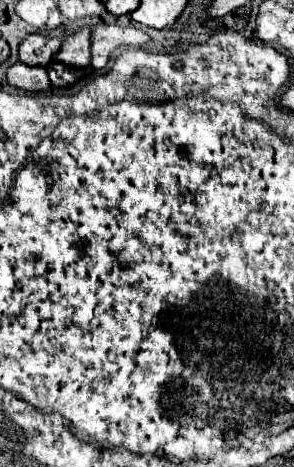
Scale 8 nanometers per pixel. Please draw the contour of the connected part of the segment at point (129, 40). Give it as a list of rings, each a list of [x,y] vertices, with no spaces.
[[[94,25],[92,27],[92,67],[94,69],[104,69],[106,63],[110,61],[112,53],[120,47],[142,47],[146,43],[150,43],[152,39],[128,25],[128,27],[120,27],[120,25]]]

